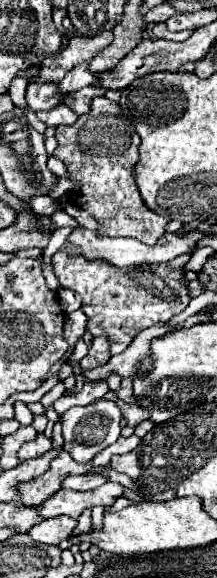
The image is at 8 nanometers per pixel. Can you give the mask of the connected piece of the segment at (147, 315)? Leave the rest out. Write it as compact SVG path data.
M68 243L66 251L57 251L52 257L54 272L66 289L76 291L82 297L82 311L88 315L88 331L98 337L104 335L112 353L122 353L132 339L146 327L164 323L176 313L184 311L190 297L184 281L184 263L192 253L184 253L168 263L150 263L130 269L114 267L108 261L84 259L76 245Z

